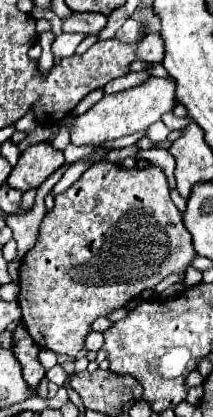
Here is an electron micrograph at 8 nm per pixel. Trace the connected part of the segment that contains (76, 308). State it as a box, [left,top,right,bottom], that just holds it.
[17,161,195,357]

